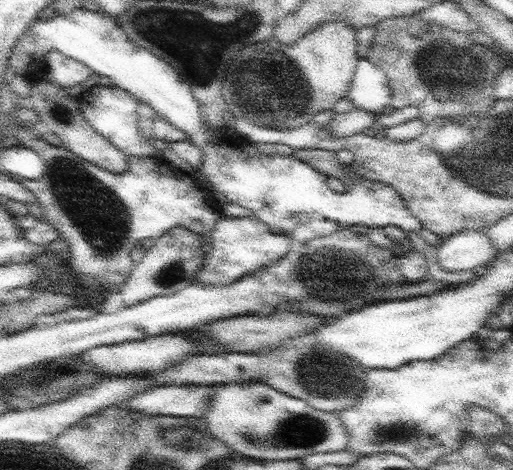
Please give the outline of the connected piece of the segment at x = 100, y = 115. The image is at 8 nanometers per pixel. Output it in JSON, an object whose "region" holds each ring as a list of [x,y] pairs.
{"region":[[[96,84],[94,88],[90,88],[88,92],[84,92],[84,96],[80,94],[77,97],[79,107],[86,120],[100,132],[102,136],[108,138],[112,144],[122,150],[124,154],[136,155],[140,158],[146,156],[156,156],[157,150],[142,137],[139,128],[139,100],[123,88],[118,86],[100,86]]]}

